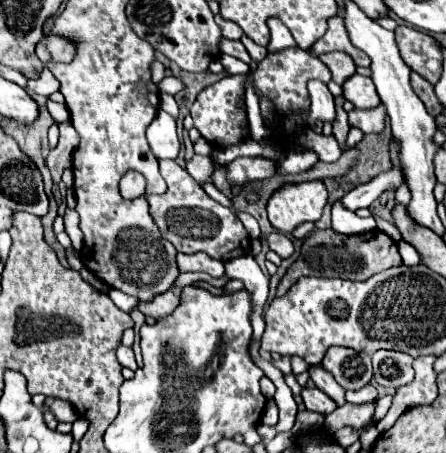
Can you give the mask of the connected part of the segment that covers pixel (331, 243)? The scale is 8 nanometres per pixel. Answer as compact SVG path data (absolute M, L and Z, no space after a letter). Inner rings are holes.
M334 229L314 231L310 237L304 239L300 247L298 259L292 263L292 267L282 277L276 297L282 297L288 287L292 287L300 277L312 275L312 277L338 277L338 279L350 279L350 281L366 281L376 273L382 273L390 267L396 267L402 263L402 257L398 253L396 243L382 231L366 231L360 235L342 235Z

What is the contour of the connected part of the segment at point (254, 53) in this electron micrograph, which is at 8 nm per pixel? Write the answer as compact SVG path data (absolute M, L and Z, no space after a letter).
M242 35L242 39L240 39L242 43L244 43L244 47L248 49L248 53L250 53L250 57L254 59L254 61L262 61L266 55L268 55L268 51L266 51L266 47L260 47L260 45L256 45L248 35Z

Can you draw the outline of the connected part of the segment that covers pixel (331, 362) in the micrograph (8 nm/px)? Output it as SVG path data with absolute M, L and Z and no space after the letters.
M330 347L322 359L322 367L330 371L344 389L360 389L372 379L370 357L350 347Z

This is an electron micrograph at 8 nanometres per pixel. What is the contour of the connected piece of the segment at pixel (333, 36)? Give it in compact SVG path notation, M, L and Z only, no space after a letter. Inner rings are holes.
M340 15L328 19L328 31L326 31L326 35L324 35L316 45L312 45L312 47L308 49L308 53L310 53L312 57L320 57L320 55L330 53L330 51L344 51L344 53L348 53L348 55L354 59L354 63L356 63L358 67L370 67L368 55L364 55L364 51L356 49L356 47L350 43L348 33L344 31L344 19L342 19Z

